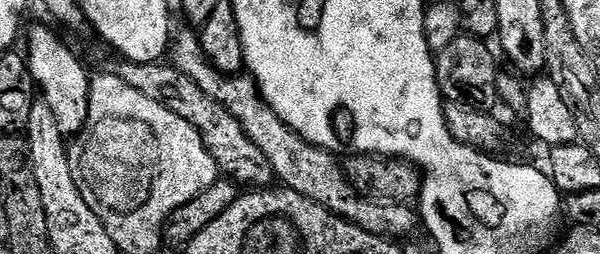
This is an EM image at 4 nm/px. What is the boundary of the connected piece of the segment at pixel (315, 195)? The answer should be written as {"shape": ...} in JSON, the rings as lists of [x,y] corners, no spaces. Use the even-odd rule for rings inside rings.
{"shape":[[[175,30],[168,48],[171,67],[190,77],[210,98],[215,99],[243,126],[244,133],[271,163],[275,178],[283,188],[300,193],[316,205],[328,209],[334,215],[363,227],[368,233],[383,237],[410,235],[420,227],[420,215],[413,206],[405,203],[380,203],[362,195],[346,179],[341,162],[331,152],[304,141],[262,100],[257,83],[249,74],[224,75],[208,61],[202,48],[202,40],[193,30]]]}

